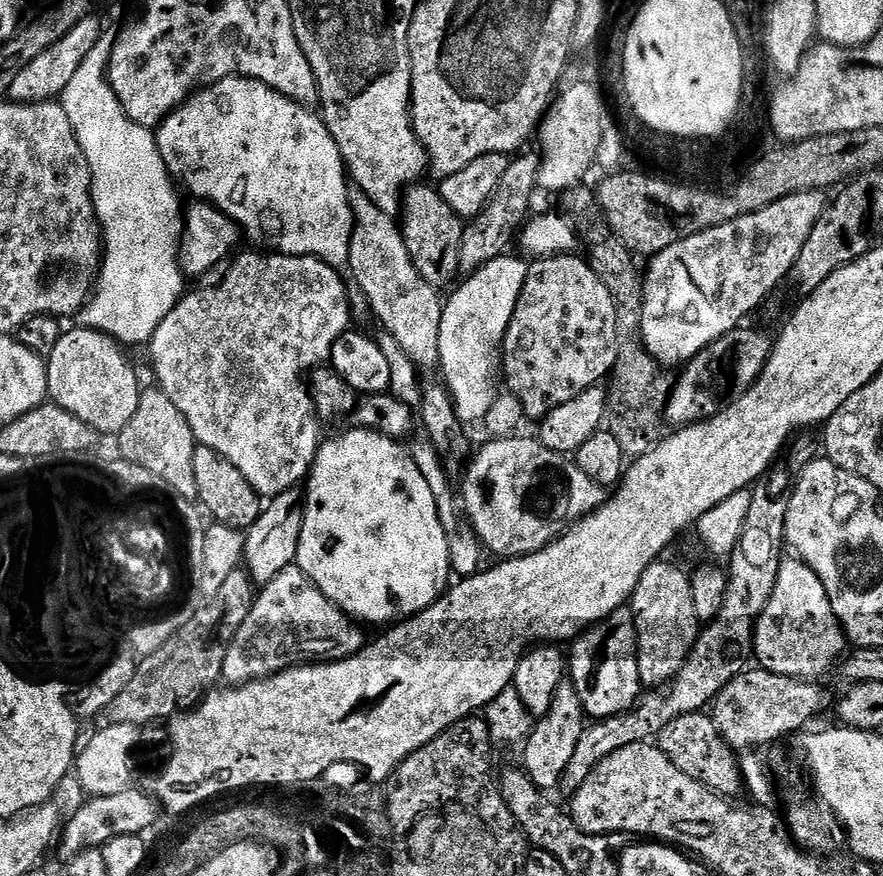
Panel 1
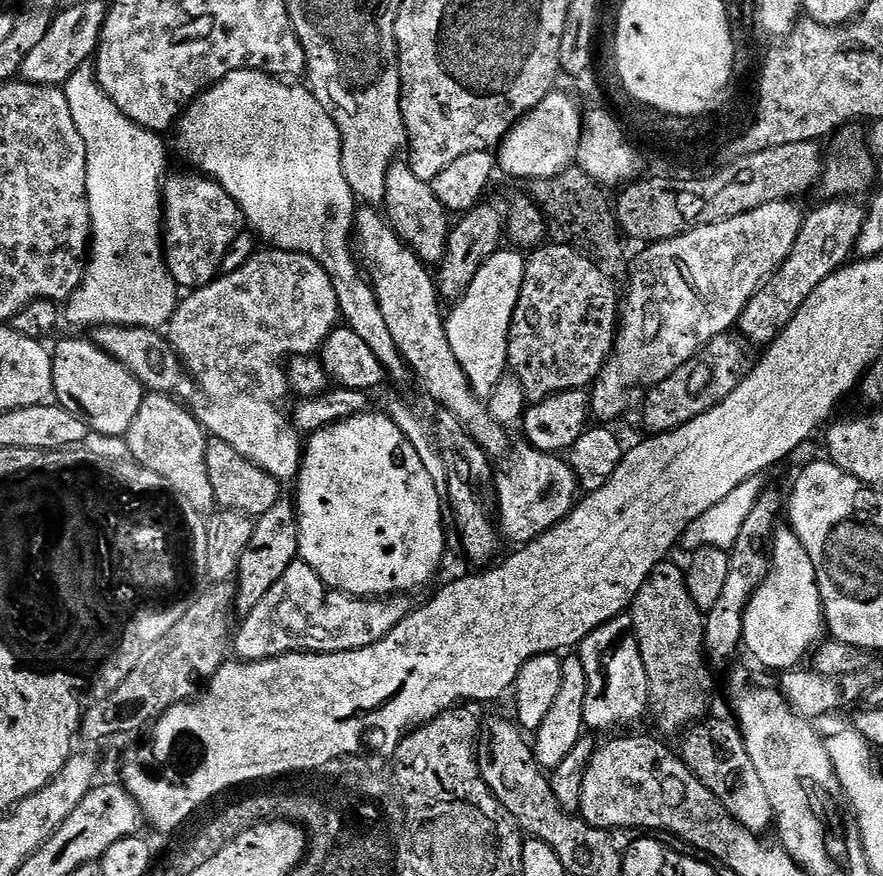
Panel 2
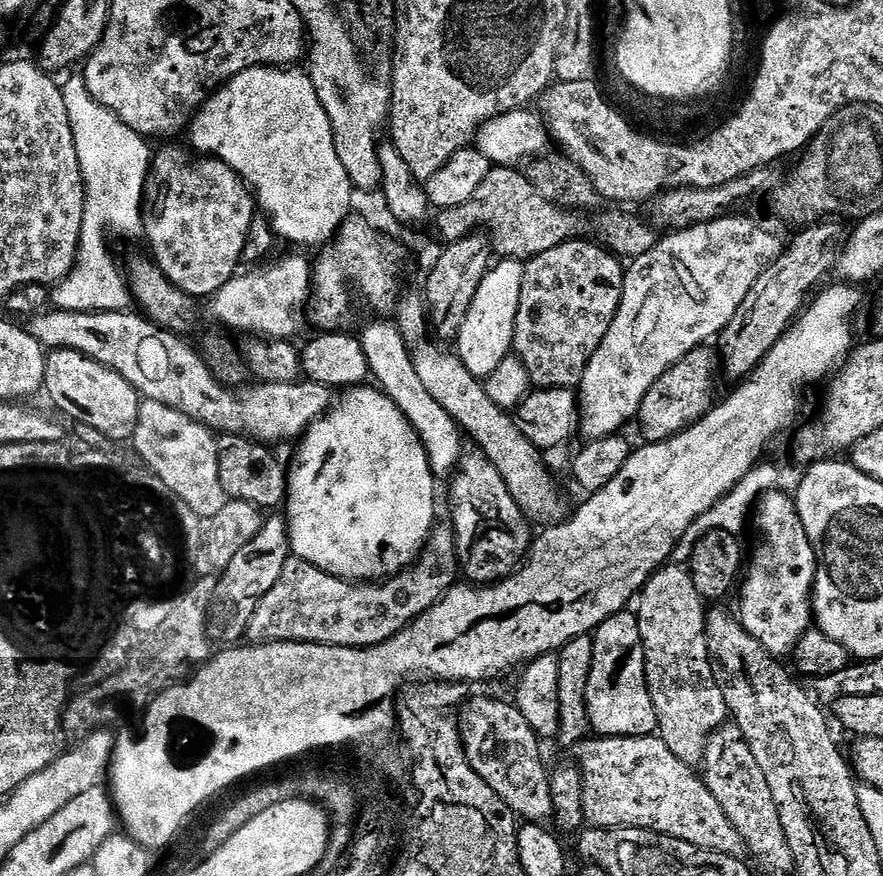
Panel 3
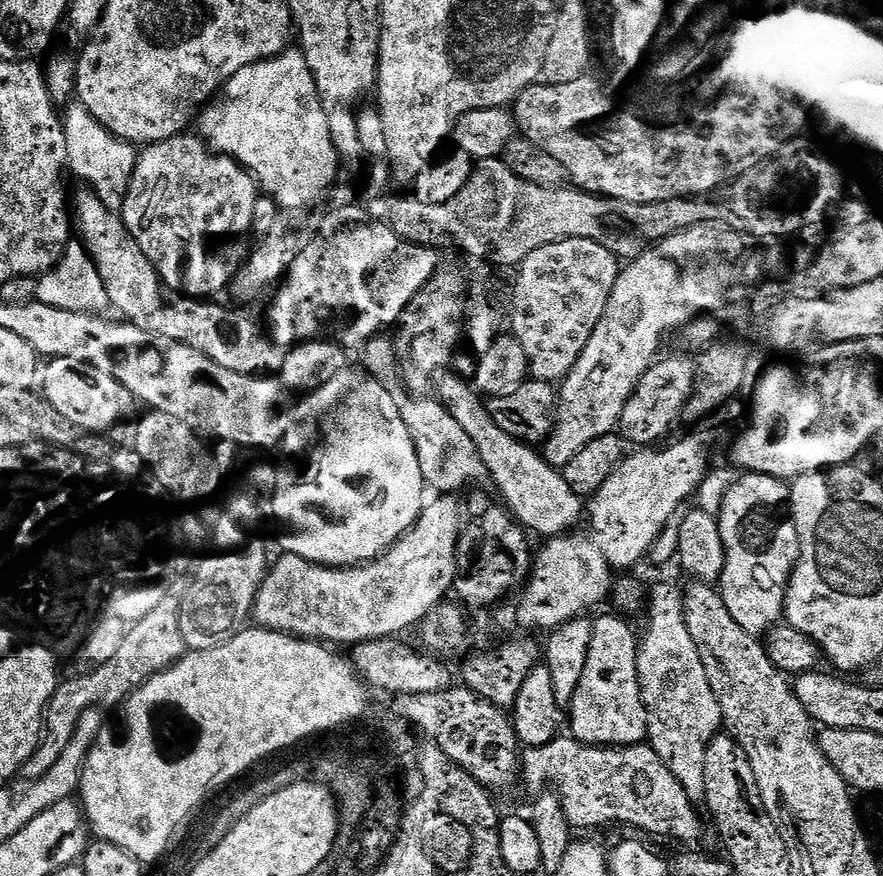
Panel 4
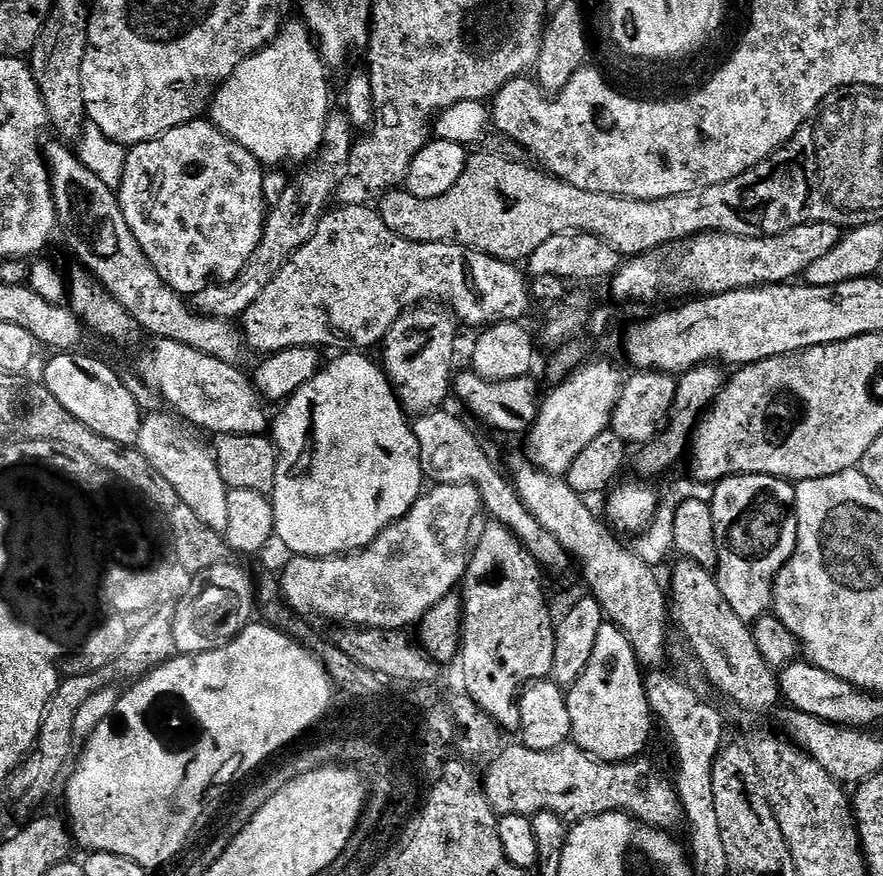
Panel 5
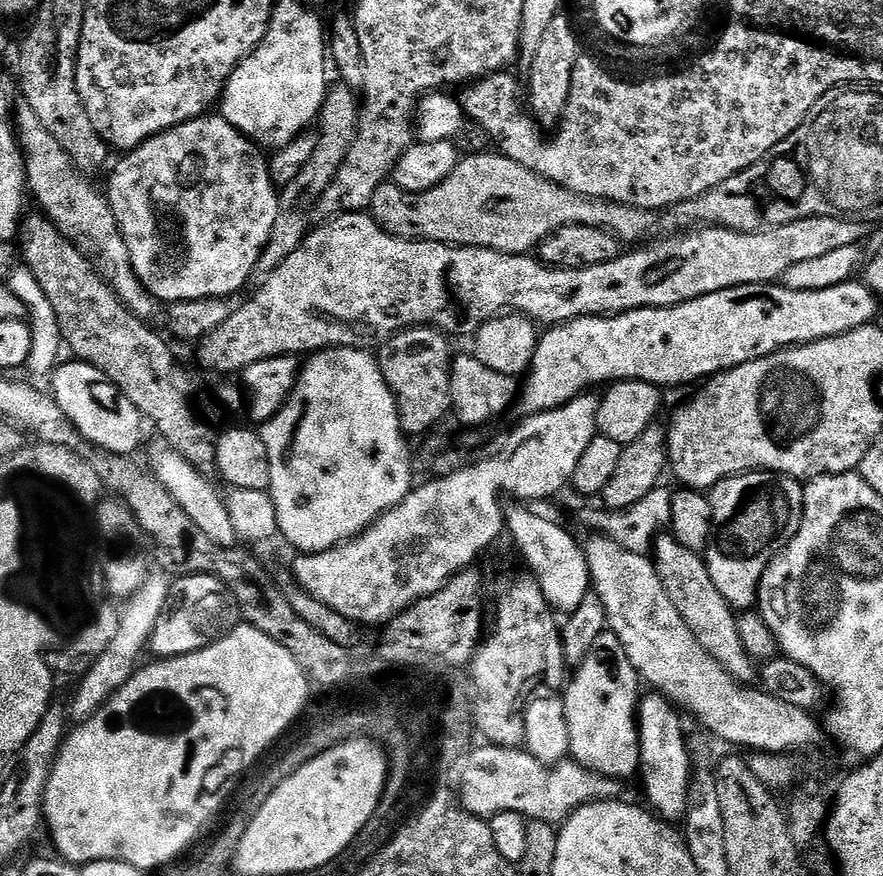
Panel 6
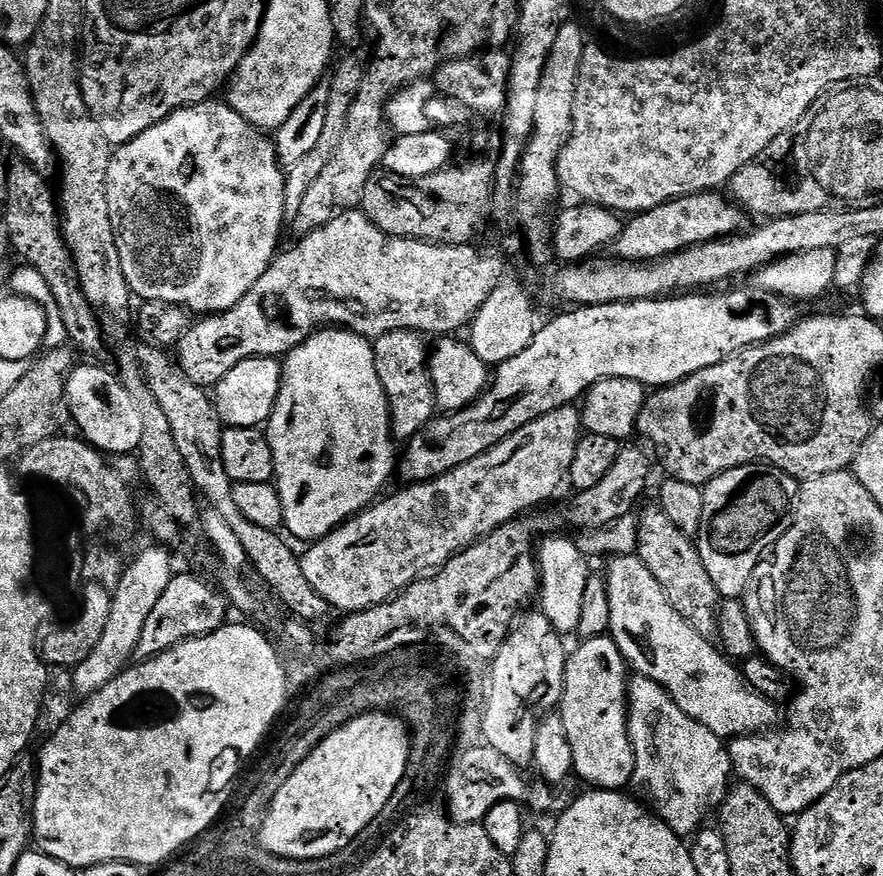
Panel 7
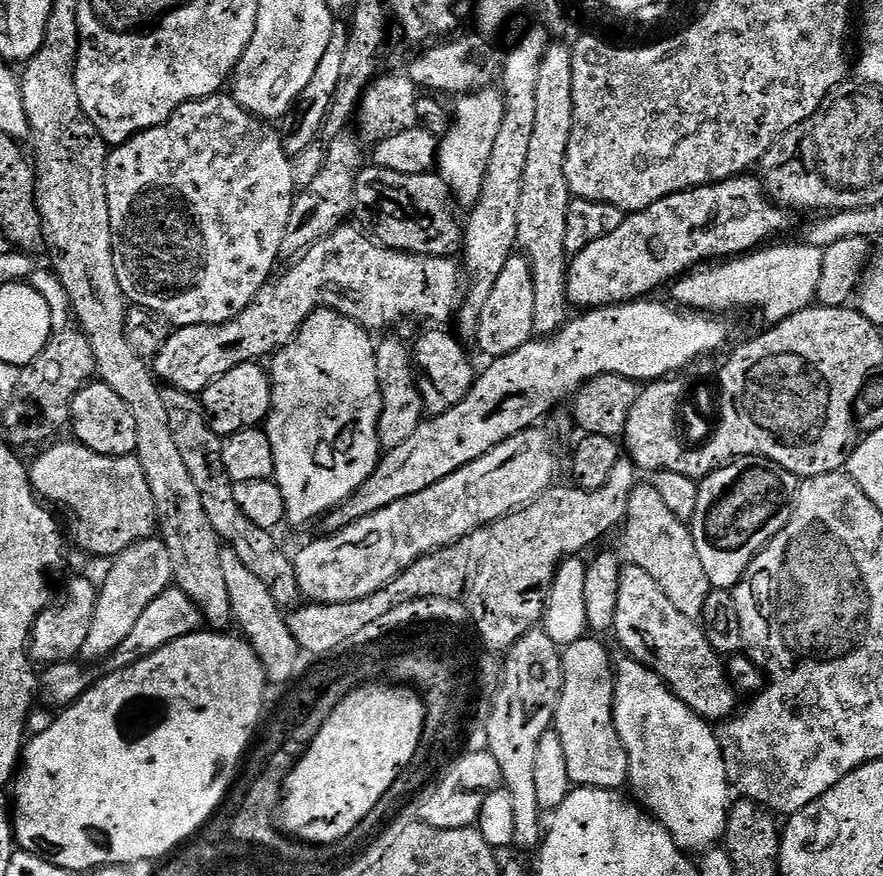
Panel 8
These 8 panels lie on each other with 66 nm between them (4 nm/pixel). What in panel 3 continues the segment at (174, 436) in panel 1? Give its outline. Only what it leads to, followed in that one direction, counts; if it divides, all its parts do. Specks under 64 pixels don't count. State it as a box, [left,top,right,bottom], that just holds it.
[131,400,229,522]

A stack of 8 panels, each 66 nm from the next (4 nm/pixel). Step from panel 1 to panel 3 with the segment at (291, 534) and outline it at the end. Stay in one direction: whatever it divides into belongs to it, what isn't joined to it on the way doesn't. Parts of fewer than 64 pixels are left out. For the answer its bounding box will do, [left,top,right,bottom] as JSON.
[208,514,292,646]

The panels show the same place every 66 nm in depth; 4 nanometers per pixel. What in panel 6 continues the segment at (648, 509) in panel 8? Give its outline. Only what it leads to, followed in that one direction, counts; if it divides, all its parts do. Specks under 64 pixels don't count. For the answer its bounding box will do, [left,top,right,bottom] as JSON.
[650,534,754,682]

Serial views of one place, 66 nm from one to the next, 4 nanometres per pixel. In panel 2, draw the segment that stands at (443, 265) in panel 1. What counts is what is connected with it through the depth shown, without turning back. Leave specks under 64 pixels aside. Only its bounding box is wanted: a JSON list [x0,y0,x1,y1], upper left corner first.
[384,160,452,266]

